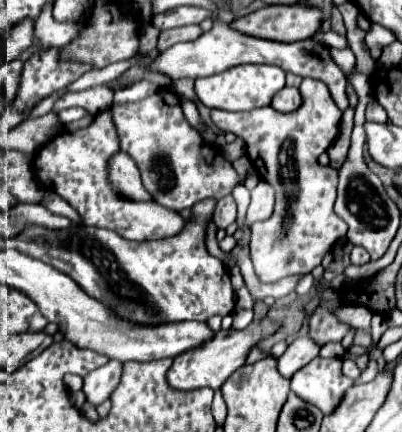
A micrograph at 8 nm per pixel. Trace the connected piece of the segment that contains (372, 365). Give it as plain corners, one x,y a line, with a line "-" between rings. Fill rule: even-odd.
369,359
367,368
363,371
360,377
354,382
354,385
367,383
373,380
378,373
378,364
376,361

